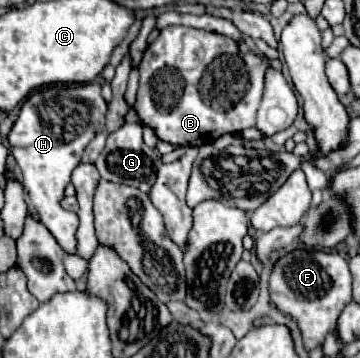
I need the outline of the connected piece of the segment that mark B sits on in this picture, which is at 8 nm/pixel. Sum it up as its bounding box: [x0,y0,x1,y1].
[134,26,266,146]

